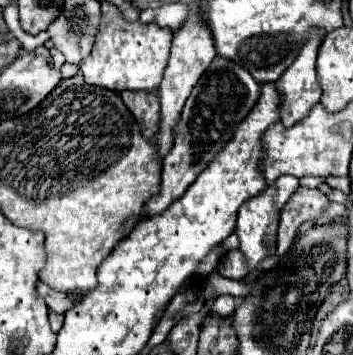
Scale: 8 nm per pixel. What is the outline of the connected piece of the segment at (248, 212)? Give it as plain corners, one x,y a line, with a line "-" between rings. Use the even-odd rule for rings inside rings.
283,176
279,178
277,182
273,182
273,186
267,186
257,198
245,202
245,206
241,206
239,210
239,218
237,218
237,234
239,234
239,240
241,240
241,252
245,254
247,258
247,264
249,264
249,270
253,270
265,256
267,256
267,248
269,244
273,242
273,238
277,236
277,224
279,224
279,212
281,212
281,206
291,198
291,194
295,192
297,184
295,180
291,180
289,176
-
263,238
269,238
269,242
265,244

